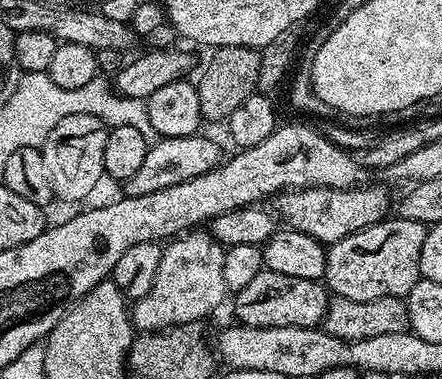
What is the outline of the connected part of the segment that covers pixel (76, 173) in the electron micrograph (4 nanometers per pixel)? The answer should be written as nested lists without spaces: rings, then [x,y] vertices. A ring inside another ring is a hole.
[[[72,114],[64,122],[56,122],[56,130],[48,134],[41,146],[48,178],[52,178],[55,197],[62,200],[82,200],[94,192],[94,187],[104,180],[104,142],[108,125],[92,114]]]

